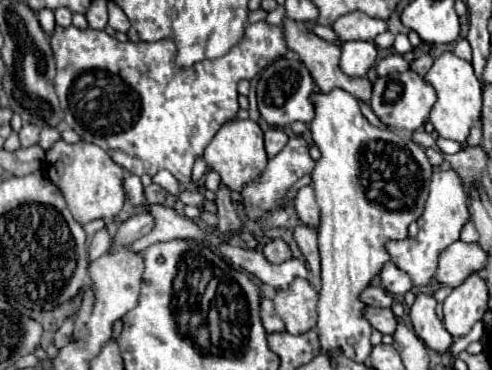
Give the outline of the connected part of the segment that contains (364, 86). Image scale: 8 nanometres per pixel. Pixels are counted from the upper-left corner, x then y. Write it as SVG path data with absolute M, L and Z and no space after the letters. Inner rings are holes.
M284 19L284 33L286 33L286 41L288 41L288 49L292 49L294 53L298 53L300 61L308 67L316 87L322 93L330 93L332 89L344 89L348 91L352 97L356 97L362 103L370 103L372 97L372 83L366 77L350 77L340 69L340 47L336 43L328 43L320 37L316 37L312 31L306 29L304 23L300 21L292 21L292 19Z

